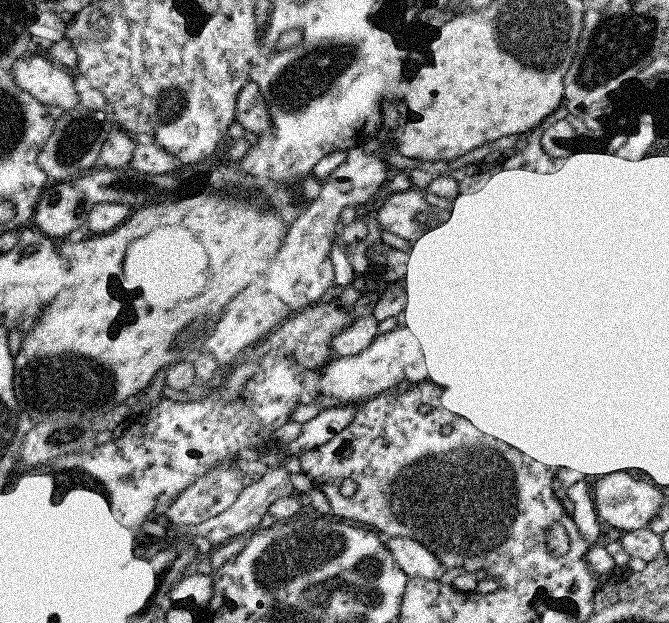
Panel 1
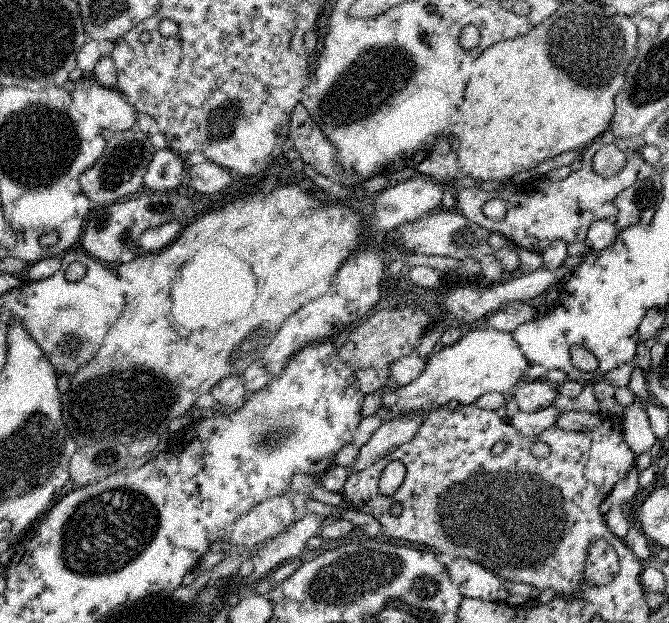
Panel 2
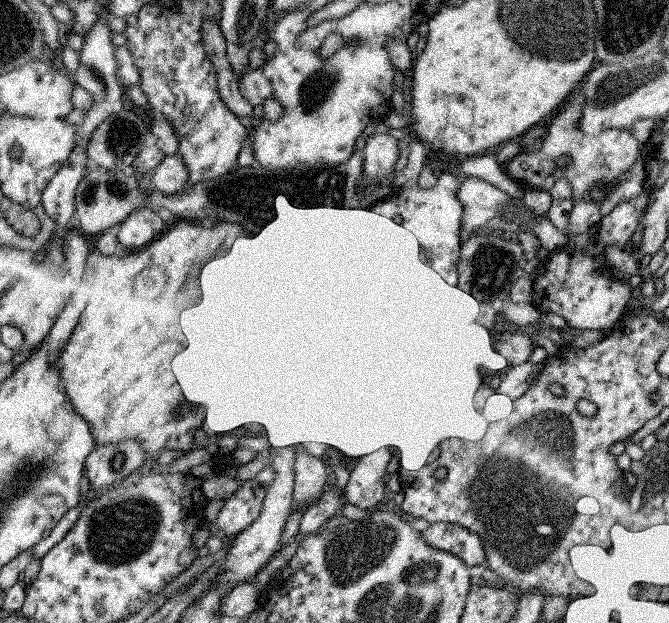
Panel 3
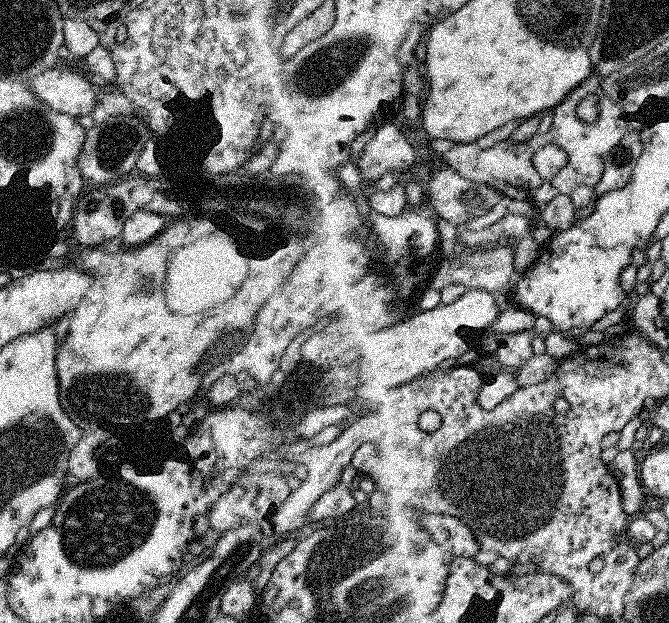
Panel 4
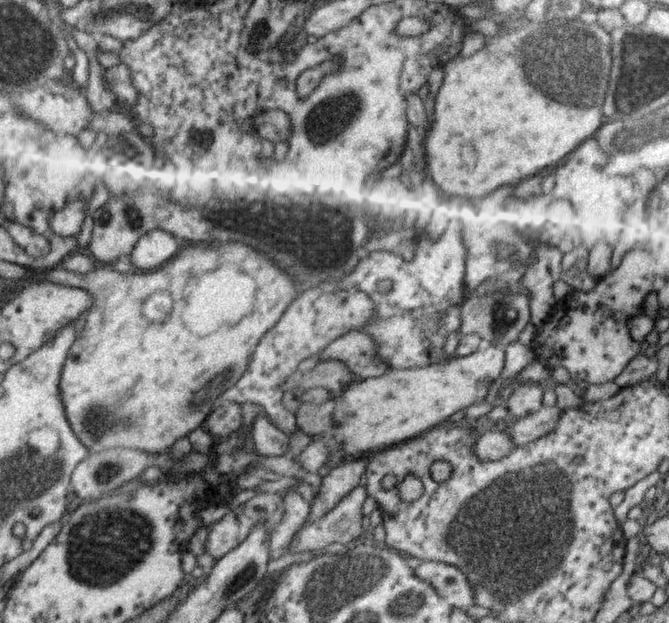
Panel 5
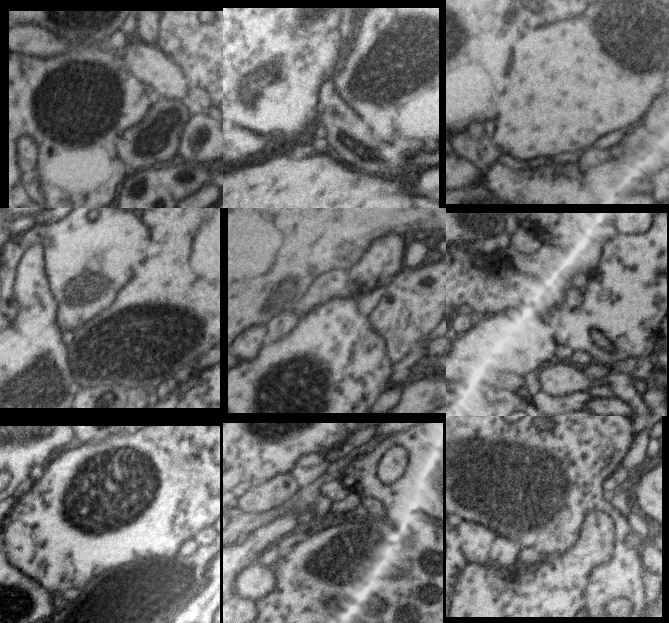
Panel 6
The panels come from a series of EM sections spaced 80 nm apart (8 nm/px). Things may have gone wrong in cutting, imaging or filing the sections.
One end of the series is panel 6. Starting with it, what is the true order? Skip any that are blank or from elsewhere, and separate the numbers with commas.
6, 2, 1, 4, 5, 3

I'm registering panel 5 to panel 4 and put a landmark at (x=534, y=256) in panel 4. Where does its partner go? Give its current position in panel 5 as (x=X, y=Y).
(x=550, y=308)

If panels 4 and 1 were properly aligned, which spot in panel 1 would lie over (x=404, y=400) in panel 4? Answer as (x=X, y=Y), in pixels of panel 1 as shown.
(x=363, y=422)

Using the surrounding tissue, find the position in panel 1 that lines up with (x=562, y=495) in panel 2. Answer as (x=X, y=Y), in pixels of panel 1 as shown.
(x=514, y=472)

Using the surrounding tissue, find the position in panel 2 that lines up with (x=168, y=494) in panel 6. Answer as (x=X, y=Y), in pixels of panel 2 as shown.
(x=169, y=525)

